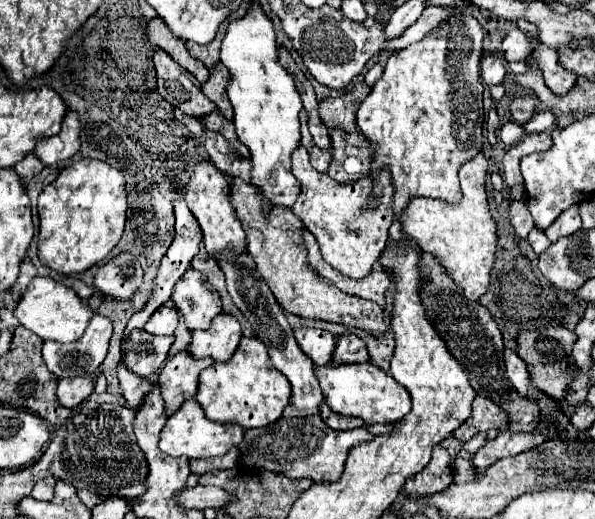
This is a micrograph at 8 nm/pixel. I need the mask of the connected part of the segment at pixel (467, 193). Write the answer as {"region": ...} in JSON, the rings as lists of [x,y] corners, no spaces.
{"region":[[[478,153],[462,165],[462,201],[458,201],[458,205],[450,205],[448,201],[412,197],[400,217],[404,233],[416,239],[422,251],[436,255],[440,263],[452,273],[454,281],[462,287],[464,295],[472,301],[478,301],[480,295],[486,293],[496,253],[496,223],[488,211],[488,199],[484,189],[486,167],[488,165],[484,153]]]}

